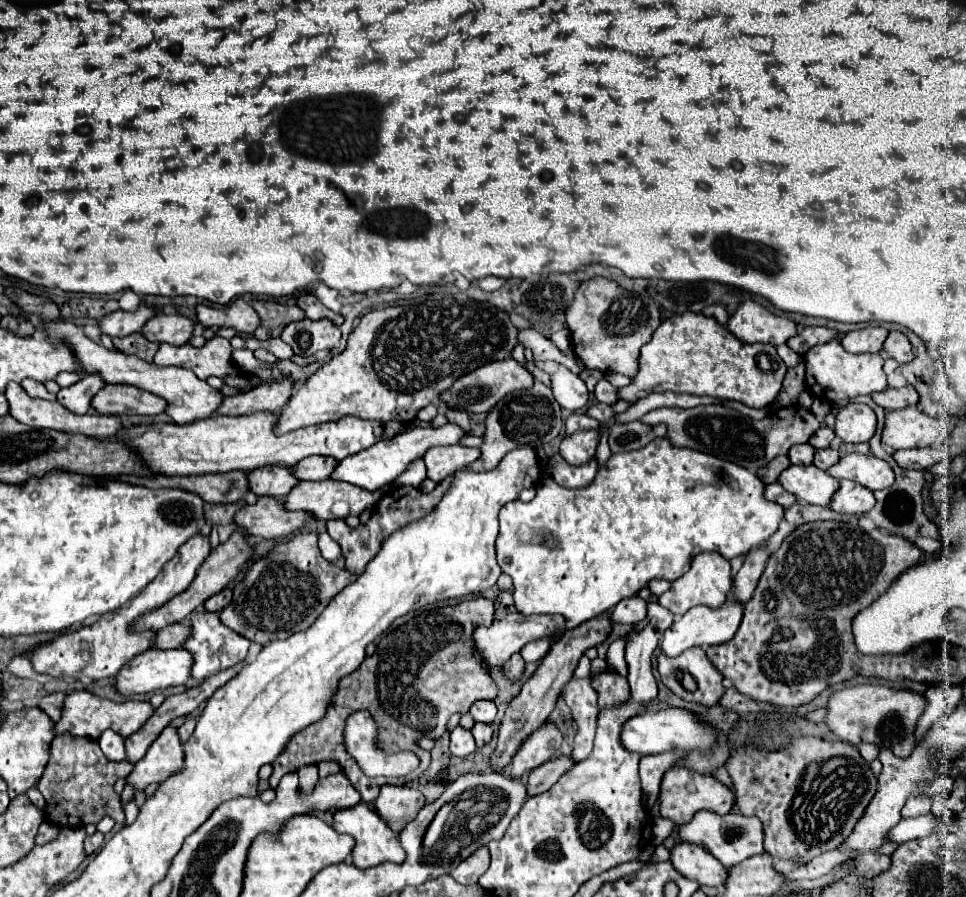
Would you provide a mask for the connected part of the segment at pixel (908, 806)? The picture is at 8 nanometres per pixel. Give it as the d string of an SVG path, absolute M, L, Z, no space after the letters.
M910 796L902 808L902 818L914 818L920 814L928 814L932 810L932 798L928 796Z

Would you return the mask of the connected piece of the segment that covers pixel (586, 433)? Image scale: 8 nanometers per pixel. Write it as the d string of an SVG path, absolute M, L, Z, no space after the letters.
M598 428L578 430L578 432L562 438L560 456L562 456L568 464L580 466L580 464L588 462L588 460L596 454L598 440L600 440L600 430L598 430Z

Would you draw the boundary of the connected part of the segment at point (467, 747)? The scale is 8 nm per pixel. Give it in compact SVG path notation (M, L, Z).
M456 726L450 732L450 752L454 756L460 756L460 758L476 752L476 744L474 744L474 738L472 738L470 730L464 730L462 726Z

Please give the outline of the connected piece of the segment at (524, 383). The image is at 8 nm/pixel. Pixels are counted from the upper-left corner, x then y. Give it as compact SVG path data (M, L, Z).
M508 358L508 360L500 360L500 362L490 362L480 366L478 370L472 370L470 374L460 376L448 390L444 390L444 394L440 394L440 402L446 408L454 408L460 412L490 412L492 406L506 394L510 392L518 392L518 390L528 390L534 384L532 374L518 364L516 360Z

